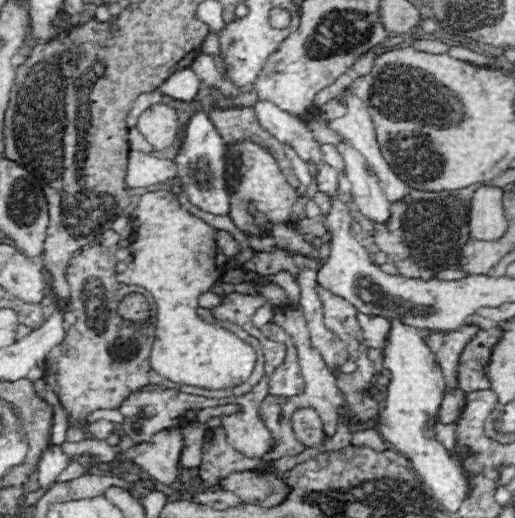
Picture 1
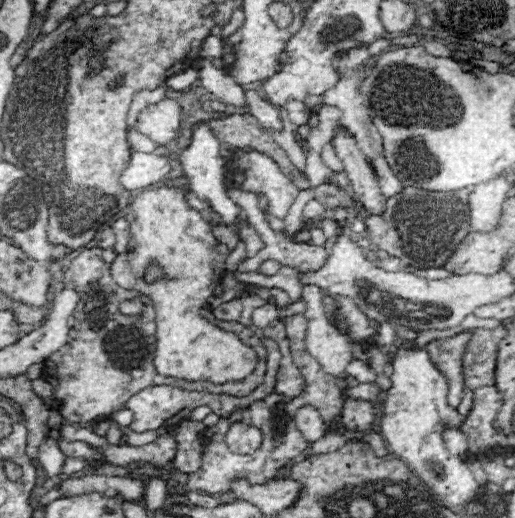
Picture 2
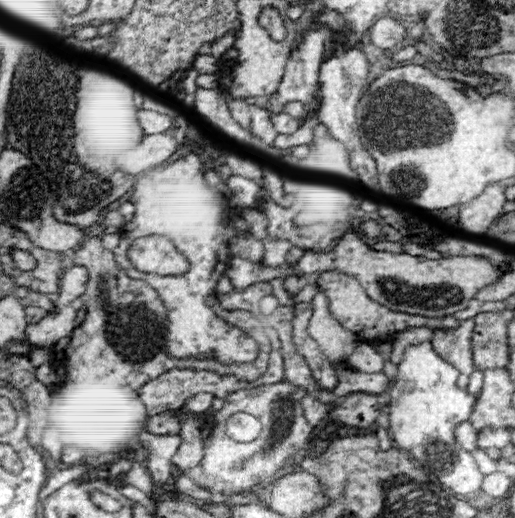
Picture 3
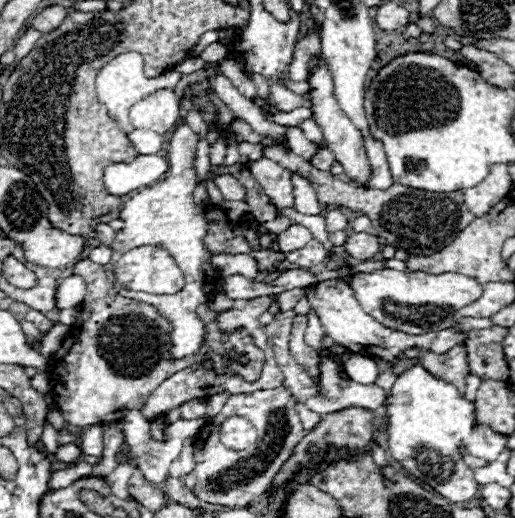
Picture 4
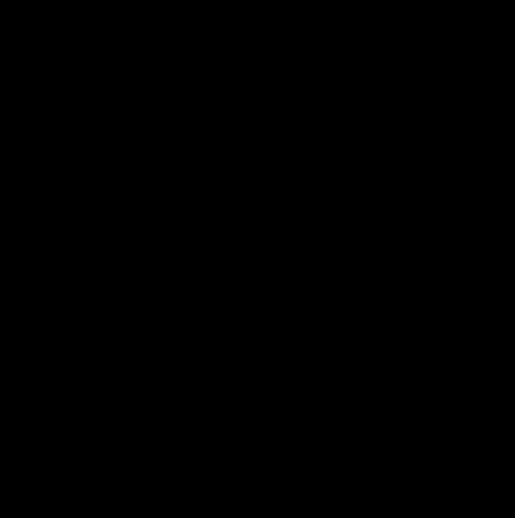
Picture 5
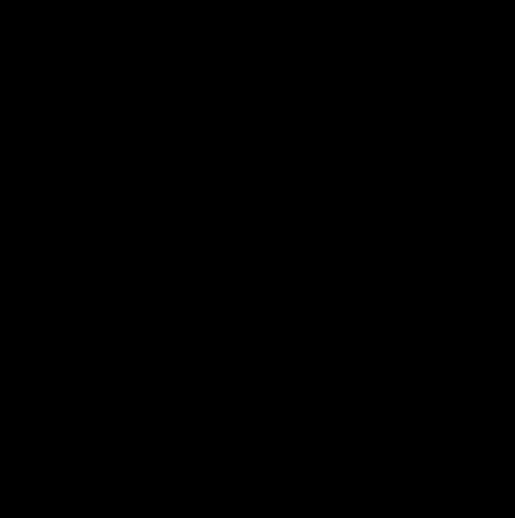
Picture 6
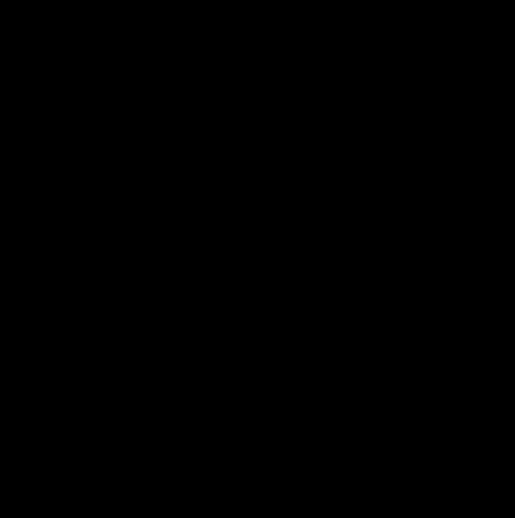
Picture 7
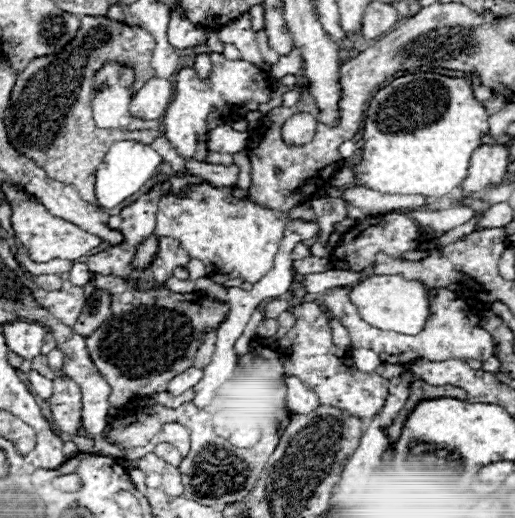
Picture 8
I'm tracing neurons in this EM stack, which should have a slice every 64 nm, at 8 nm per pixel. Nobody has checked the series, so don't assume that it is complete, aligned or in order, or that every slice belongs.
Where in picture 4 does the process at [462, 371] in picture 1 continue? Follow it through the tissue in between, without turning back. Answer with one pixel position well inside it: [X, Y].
[484, 348]

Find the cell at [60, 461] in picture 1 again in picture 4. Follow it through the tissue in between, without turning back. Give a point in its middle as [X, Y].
[49, 435]

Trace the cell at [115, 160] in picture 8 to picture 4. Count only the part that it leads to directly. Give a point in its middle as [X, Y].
[120, 179]

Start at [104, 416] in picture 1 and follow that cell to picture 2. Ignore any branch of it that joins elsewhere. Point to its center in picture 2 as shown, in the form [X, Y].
[124, 418]

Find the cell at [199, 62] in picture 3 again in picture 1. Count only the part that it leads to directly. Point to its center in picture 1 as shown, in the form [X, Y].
[211, 46]

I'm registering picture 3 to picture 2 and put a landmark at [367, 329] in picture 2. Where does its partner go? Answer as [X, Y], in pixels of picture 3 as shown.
[372, 316]

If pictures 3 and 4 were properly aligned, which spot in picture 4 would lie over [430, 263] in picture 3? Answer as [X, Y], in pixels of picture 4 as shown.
[423, 280]

